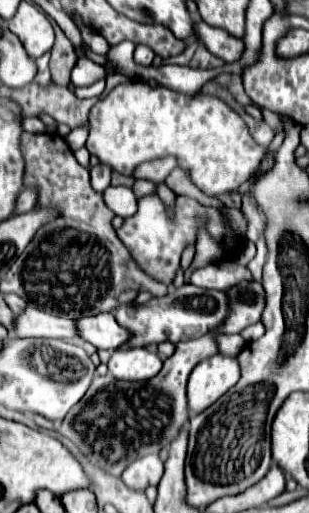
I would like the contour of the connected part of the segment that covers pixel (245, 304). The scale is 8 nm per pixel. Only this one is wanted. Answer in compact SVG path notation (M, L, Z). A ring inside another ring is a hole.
M244 280L232 286L226 296L230 312L222 326L210 330L210 334L204 334L202 338L178 342L176 352L164 362L164 368L156 378L150 378L146 382L116 380L110 374L94 378L82 402L78 402L74 410L70 410L60 428L60 432L70 438L92 464L104 468L114 476L120 476L130 462L146 454L156 454L160 452L160 448L168 446L174 440L174 436L188 420L186 382L192 368L218 352L218 334L240 334L246 326L258 322L262 318L262 310L266 308L264 286L258 280ZM242 290L252 290L252 294L238 294ZM256 302L260 304L258 308Z

